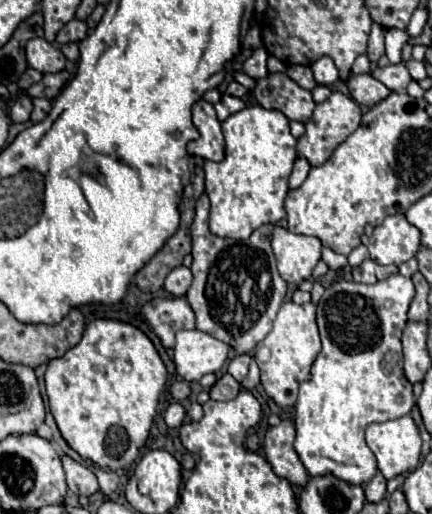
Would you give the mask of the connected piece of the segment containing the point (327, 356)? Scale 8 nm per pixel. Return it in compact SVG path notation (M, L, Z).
M399 273L390 275L384 282L358 284L338 280L324 290L322 300L316 306L316 320L322 338L322 350L312 364L312 378L300 384L296 402L296 440L294 450L304 464L308 476L332 474L352 486L364 486L376 474L376 456L366 446L364 430L372 422L386 422L410 414L414 408L412 384L406 380L402 370L402 330L408 322L406 312L414 298L412 278Z

